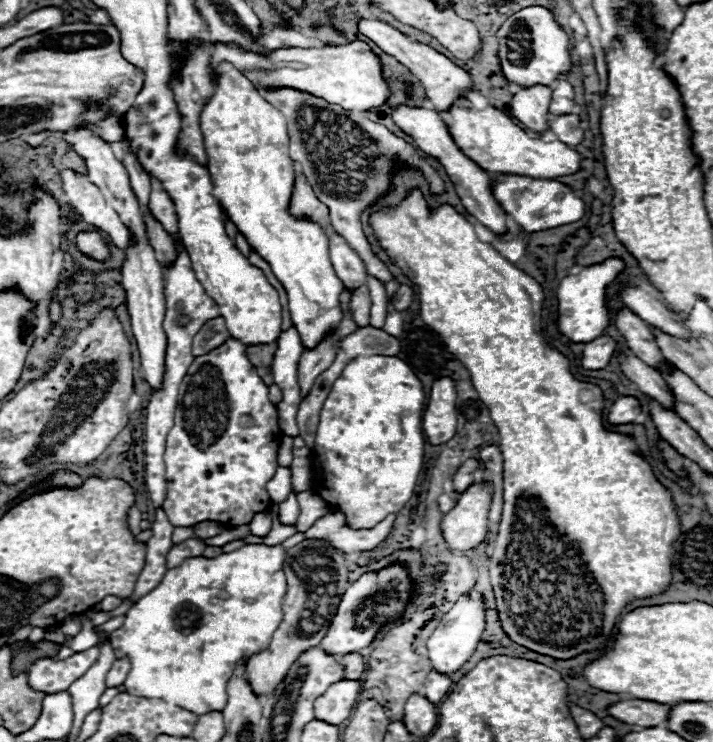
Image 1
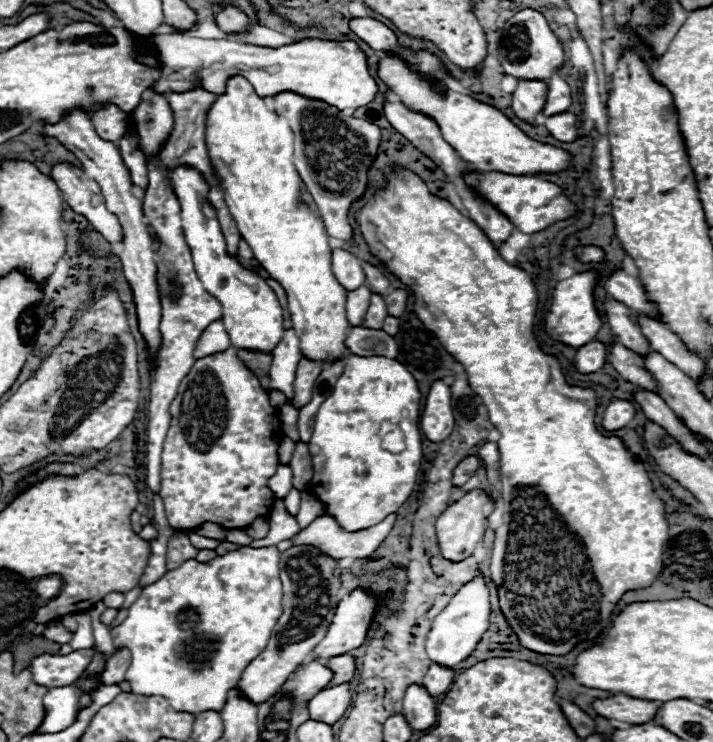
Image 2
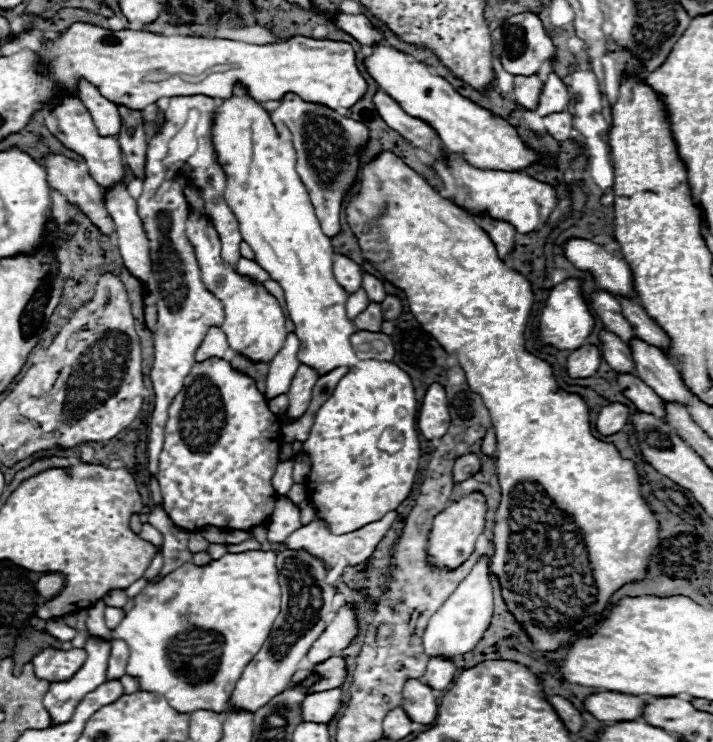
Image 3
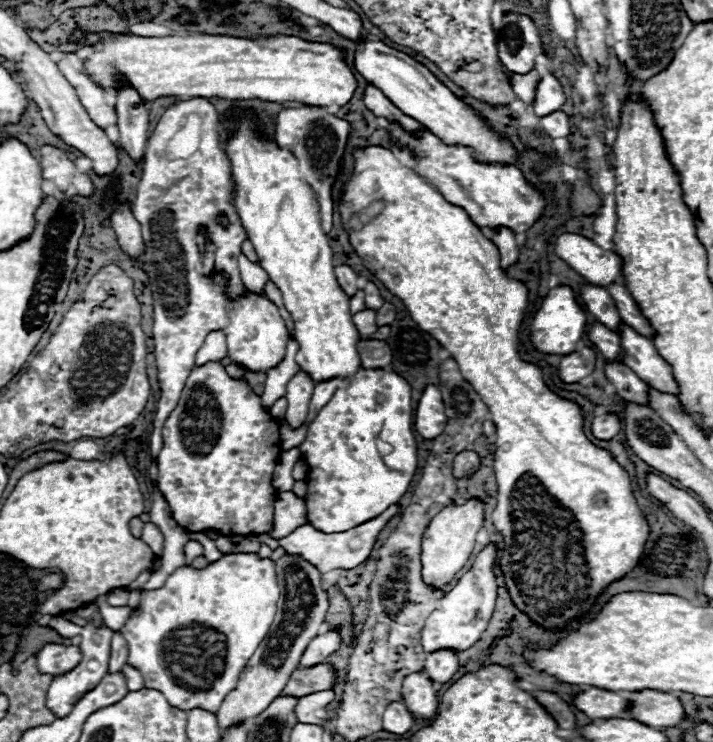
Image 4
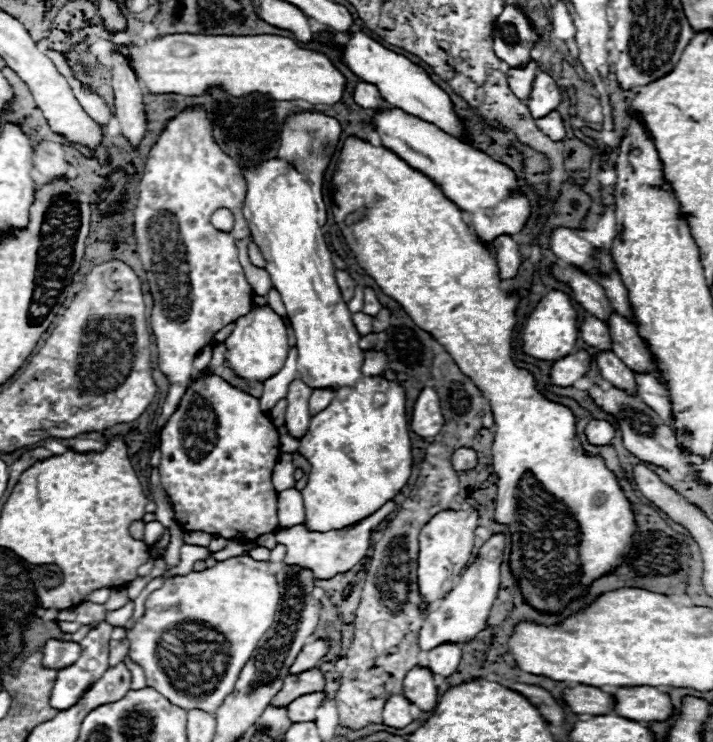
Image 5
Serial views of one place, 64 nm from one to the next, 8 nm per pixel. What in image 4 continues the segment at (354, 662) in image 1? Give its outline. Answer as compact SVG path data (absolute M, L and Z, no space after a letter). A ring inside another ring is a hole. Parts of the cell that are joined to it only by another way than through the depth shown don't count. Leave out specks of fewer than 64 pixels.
M316 664L314 668L296 670L280 696L306 696L310 692L320 692L332 688L338 680L338 672L332 664Z

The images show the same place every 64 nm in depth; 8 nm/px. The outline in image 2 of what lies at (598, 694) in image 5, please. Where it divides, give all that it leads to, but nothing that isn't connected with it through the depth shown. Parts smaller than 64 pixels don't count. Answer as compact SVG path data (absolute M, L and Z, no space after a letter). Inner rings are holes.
M614 694L608 700L596 700L594 710L608 718L608 720L620 720L628 724L648 724L654 722L656 712L660 704L652 700L640 700L640 698L630 698L622 694Z

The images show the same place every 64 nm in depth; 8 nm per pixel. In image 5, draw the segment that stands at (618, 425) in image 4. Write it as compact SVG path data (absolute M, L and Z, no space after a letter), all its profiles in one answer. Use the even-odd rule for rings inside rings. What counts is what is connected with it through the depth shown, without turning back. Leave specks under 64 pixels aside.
M592 420L584 432L590 444L610 444L616 434L616 428L608 420Z

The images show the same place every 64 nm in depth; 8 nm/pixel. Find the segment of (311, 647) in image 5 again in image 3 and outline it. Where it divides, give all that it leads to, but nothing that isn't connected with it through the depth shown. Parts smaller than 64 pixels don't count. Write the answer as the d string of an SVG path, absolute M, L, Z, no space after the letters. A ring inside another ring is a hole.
M342 604L332 620L332 624L326 628L326 632L314 642L314 646L308 652L310 664L320 664L344 648L350 646L350 642L358 636L358 618L356 608L352 604Z

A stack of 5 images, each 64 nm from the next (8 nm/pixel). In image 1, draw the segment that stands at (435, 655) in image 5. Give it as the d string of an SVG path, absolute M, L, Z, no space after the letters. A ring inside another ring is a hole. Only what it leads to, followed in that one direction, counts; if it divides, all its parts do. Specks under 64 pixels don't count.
M432 670L424 684L424 696L432 704L440 704L444 700L444 696L450 692L450 686L452 686L452 680L448 676L442 676L436 670Z

